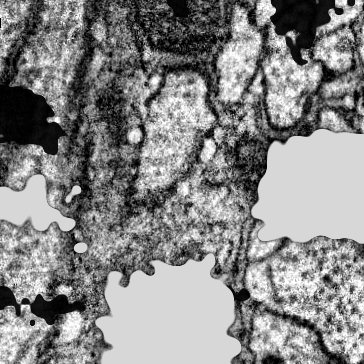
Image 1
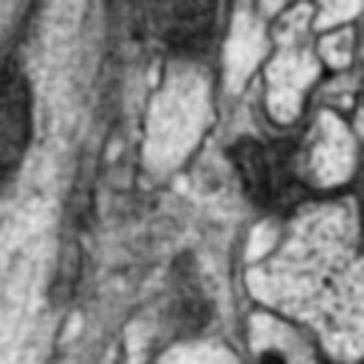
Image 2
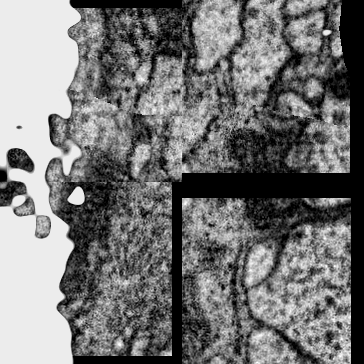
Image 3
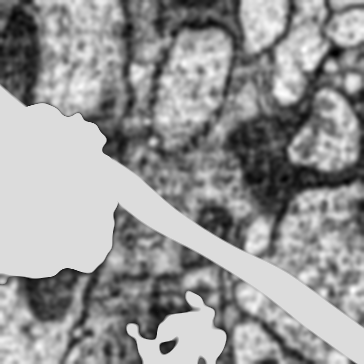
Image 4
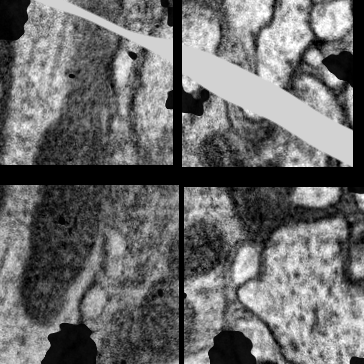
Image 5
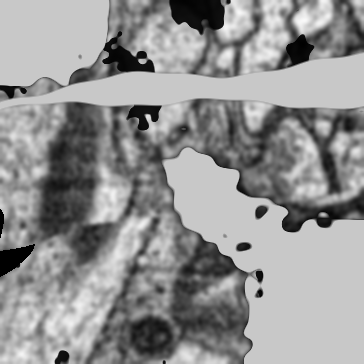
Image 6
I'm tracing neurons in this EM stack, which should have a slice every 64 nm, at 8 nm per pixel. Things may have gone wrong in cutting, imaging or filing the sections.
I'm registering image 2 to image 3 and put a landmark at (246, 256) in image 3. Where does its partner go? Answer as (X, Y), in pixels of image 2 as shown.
(242, 237)

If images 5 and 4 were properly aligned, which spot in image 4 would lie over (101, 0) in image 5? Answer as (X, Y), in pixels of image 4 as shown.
(115, 11)

